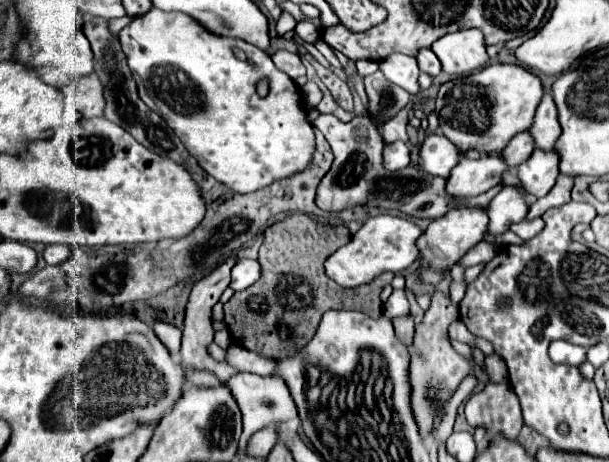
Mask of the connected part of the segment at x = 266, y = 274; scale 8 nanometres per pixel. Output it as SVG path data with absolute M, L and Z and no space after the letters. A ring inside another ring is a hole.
M289 216L265 230L265 240L259 248L261 278L243 292L235 292L223 306L225 322L231 336L247 350L271 360L285 360L301 352L317 332L319 320L329 310L357 310L379 318L383 312L379 294L393 280L393 274L381 274L369 286L345 290L325 276L323 262L339 246L349 242L345 226L321 226L307 216ZM333 230L337 240L333 240Z

